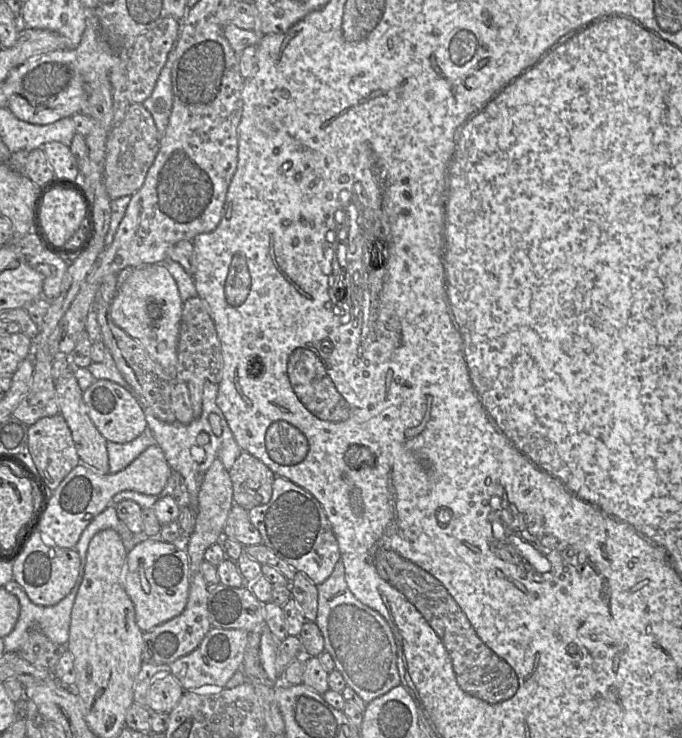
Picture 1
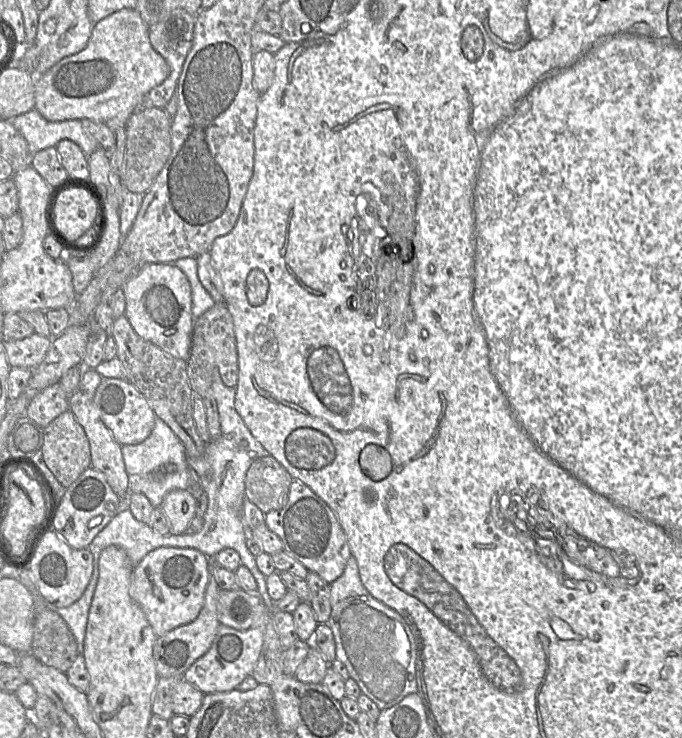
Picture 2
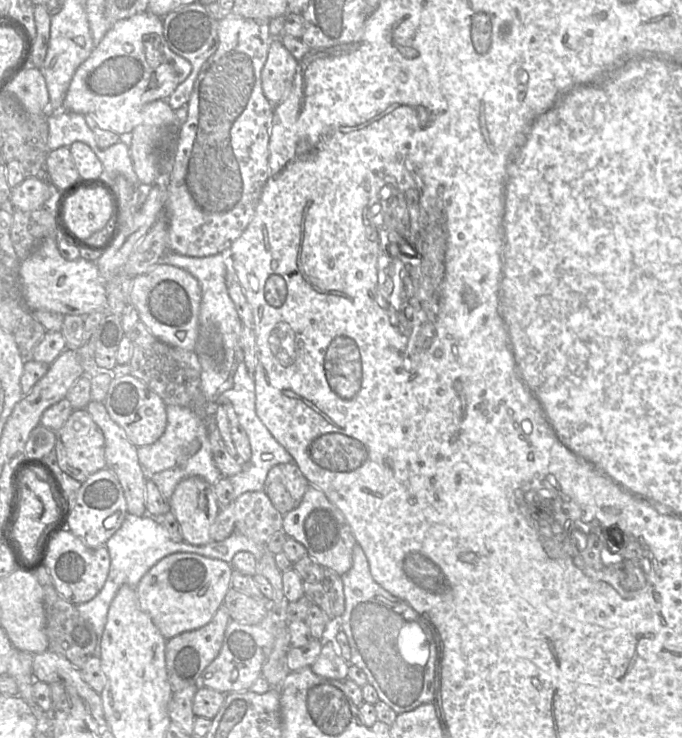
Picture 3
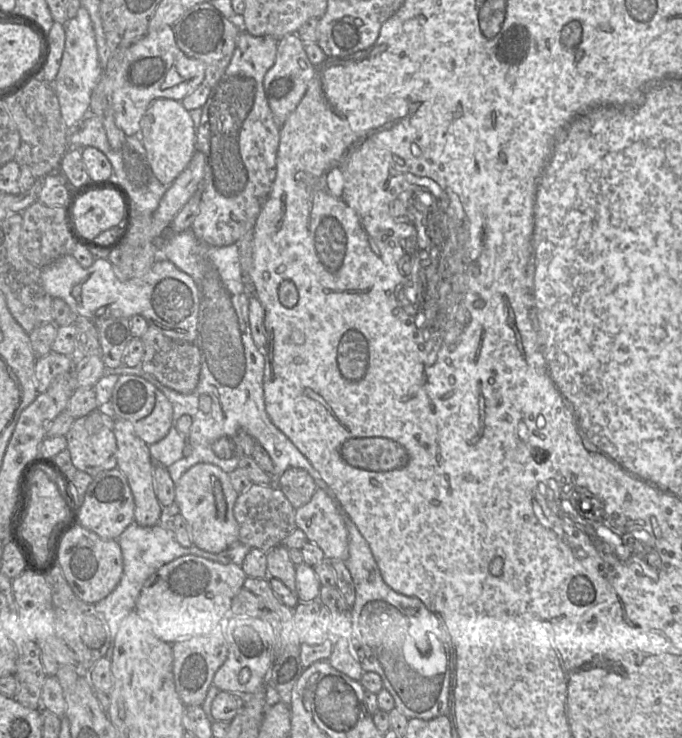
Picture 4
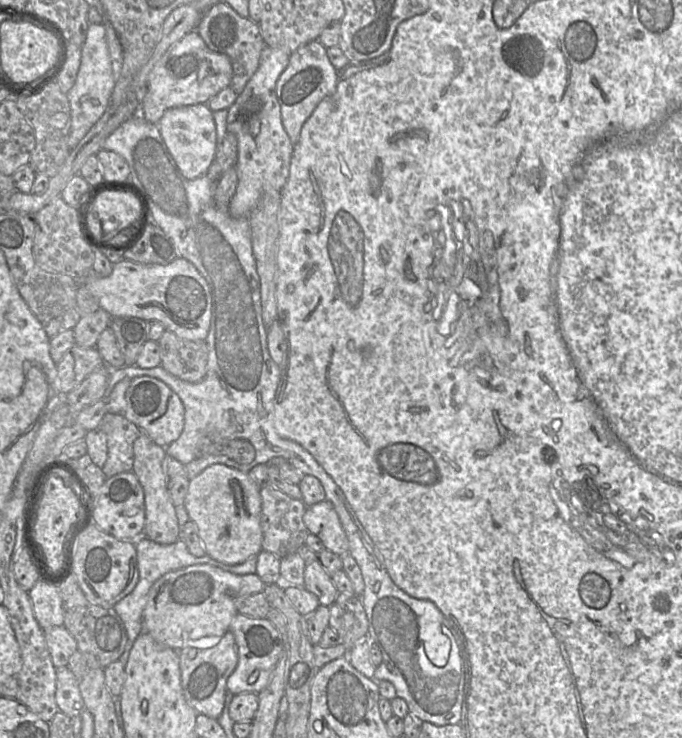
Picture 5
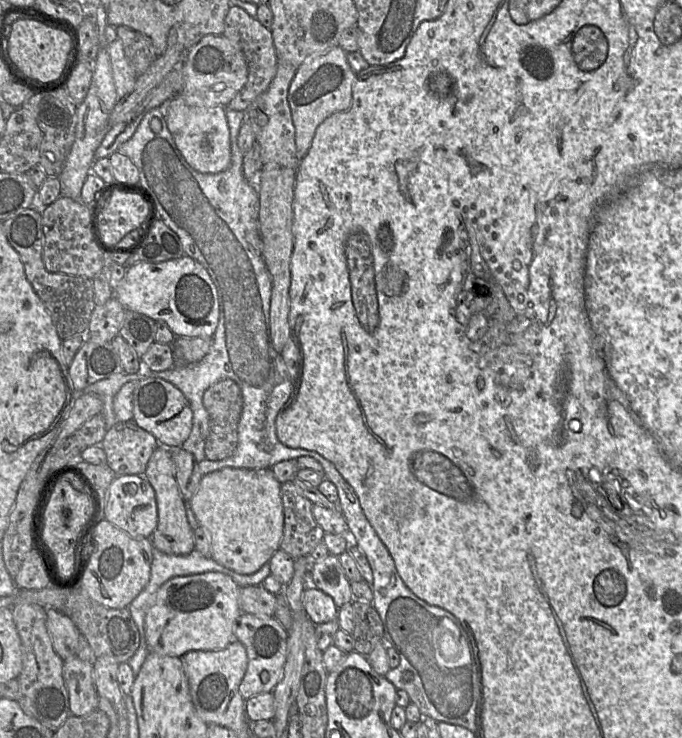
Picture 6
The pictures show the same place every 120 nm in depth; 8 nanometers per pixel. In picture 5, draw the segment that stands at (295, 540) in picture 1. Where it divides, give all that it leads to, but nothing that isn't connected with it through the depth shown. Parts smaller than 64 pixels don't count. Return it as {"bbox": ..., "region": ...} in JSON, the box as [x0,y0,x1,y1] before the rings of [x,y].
{"bbox":[303,499,348,555],"region":[[[326,499],[307,507],[303,521],[309,532],[316,535],[327,550],[337,555],[348,552],[347,535],[330,501]]]}

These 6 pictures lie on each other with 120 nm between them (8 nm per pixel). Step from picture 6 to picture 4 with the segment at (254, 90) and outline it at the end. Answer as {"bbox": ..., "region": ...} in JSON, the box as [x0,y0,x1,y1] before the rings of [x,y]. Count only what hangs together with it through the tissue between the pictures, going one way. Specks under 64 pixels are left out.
{"bbox":[171,2,244,111],"region":[[[210,2],[193,6],[171,27],[179,49],[187,56],[201,60],[205,64],[203,82],[194,92],[181,100],[182,105],[189,111],[201,108],[207,100],[210,88],[228,67],[236,47],[236,39],[244,29],[240,26],[240,21],[239,24],[232,22]]]}

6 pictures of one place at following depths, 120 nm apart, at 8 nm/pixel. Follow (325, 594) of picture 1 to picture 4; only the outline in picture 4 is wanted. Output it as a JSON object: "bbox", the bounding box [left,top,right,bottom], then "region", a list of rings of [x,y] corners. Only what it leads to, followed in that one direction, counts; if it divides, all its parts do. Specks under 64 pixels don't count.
{"bbox":[344,514,450,720],"region":[[[344,514],[348,531],[348,551],[344,562],[355,585],[355,600],[351,606],[351,643],[357,652],[357,660],[364,671],[377,673],[395,701],[395,709],[408,719],[431,720],[447,716],[450,698],[450,654],[447,655],[446,633],[441,620],[416,597],[394,591],[382,578],[369,544],[353,521]]]}

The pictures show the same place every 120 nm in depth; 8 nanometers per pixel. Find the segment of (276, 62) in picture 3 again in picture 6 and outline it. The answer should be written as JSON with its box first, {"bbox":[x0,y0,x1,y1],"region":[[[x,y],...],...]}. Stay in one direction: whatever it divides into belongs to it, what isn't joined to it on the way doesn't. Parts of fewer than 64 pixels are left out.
{"bbox":[288,47,356,160],"region":[[[340,47],[311,57],[296,68],[289,86],[288,103],[295,128],[295,145],[299,160],[307,155],[318,126],[328,117],[351,107],[356,75],[347,61],[347,52]]]}

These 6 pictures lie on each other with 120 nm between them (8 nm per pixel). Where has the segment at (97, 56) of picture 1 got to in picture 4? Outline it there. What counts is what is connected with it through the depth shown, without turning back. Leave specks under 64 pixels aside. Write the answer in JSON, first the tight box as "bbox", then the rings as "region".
{"bbox":[103,26,205,136],"region":[[[171,26],[148,31],[123,52],[114,53],[103,68],[106,94],[115,124],[127,136],[140,130],[140,121],[150,103],[157,98],[181,101],[194,92],[205,78],[205,64],[184,54],[176,44]]]}

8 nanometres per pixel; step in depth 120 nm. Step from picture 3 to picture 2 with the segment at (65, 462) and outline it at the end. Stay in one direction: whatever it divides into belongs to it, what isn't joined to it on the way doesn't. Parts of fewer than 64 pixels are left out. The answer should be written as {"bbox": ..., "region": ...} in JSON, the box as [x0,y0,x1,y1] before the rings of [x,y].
{"bbox":[41,411,91,488],"region":[[[66,411],[44,428],[44,441],[41,448],[45,465],[55,479],[68,488],[80,475],[91,467],[90,445],[83,427],[71,411]]]}

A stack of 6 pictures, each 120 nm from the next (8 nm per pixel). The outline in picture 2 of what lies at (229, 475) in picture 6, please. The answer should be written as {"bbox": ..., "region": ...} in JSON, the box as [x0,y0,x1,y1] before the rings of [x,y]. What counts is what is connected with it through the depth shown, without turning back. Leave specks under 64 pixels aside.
{"bbox":[160,489,197,535],"region":[[[176,489],[168,493],[160,508],[171,525],[172,533],[182,535],[196,517],[197,507],[197,500],[189,491]]]}

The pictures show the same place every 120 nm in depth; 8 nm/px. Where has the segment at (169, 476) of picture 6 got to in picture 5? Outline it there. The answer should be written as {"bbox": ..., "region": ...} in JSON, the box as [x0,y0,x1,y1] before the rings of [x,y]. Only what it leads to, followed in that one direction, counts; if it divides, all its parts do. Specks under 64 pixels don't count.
{"bbox":[132,434,181,545],"region":[[[146,434],[141,435],[134,442],[134,464],[132,472],[137,476],[144,490],[145,497],[145,526],[143,536],[162,544],[170,545],[180,539],[181,526],[176,516],[176,506],[173,504],[167,487],[167,478],[163,469],[166,457],[164,447],[157,445]]]}

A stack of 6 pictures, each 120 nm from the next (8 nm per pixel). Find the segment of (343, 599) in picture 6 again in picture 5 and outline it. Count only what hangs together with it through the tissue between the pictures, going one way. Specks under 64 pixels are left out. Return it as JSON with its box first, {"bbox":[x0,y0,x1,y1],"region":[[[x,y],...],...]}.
{"bbox":[303,560,340,607],"region":[[[318,560],[306,564],[303,588],[315,594],[320,604],[327,607],[335,603],[340,593],[333,584],[330,573]]]}

